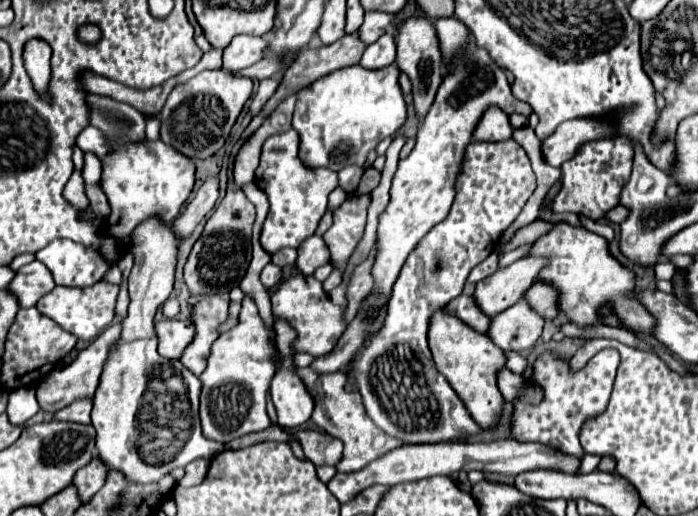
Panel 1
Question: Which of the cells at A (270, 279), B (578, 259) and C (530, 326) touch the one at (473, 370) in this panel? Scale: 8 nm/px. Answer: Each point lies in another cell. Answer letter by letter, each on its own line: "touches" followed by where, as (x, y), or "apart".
A: apart
B: apart
C: touches (495, 343)

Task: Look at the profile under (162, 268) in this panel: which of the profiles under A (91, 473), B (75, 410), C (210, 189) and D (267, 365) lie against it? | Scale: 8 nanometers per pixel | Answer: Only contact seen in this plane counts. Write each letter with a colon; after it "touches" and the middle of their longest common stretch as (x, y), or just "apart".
A: touches (103, 461)
B: touches (91, 410)
C: touches (174, 234)
D: touches (200, 420)

